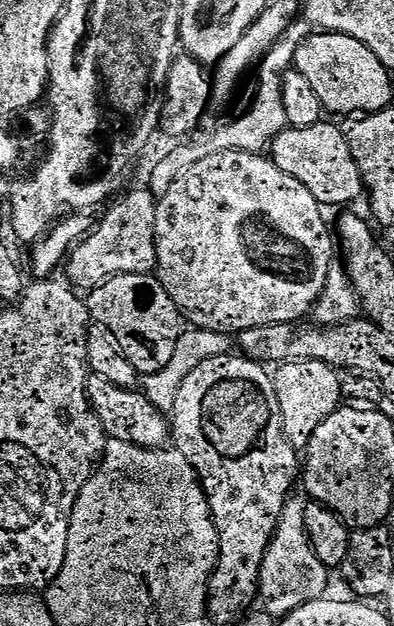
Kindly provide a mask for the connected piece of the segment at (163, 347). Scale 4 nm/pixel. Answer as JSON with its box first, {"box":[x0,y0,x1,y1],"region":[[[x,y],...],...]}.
{"box":[90,272,186,376],"region":[[[148,272],[114,276],[108,282],[103,282],[91,291],[90,306],[95,317],[103,320],[114,331],[123,353],[130,356],[135,369],[141,375],[152,374],[152,376],[156,376],[161,370],[165,370],[170,364],[170,360],[174,360],[176,345],[180,343],[180,335],[185,333],[186,325],[184,326],[184,318],[180,315],[180,306],[172,299],[171,292],[158,279],[151,278],[152,276]]]}

